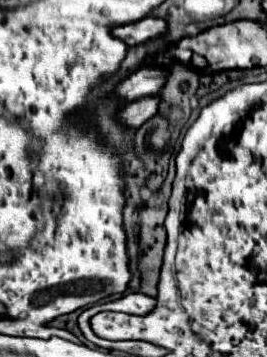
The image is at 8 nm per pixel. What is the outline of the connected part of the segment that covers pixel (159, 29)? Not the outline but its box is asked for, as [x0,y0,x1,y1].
[112,17,166,45]

